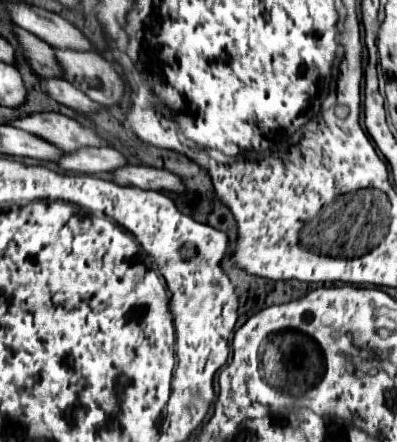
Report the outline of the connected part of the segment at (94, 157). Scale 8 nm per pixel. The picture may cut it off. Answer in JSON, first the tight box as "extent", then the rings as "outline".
{"extent":[58,148,128,174],"outline":[[[80,148],[64,154],[58,162],[60,168],[82,174],[114,172],[114,168],[122,168],[122,164],[128,164],[128,160],[114,148]]]}

